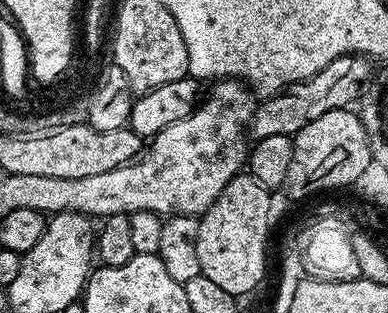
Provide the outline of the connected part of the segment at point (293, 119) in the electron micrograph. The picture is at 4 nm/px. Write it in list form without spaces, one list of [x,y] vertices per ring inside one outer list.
[[[340,56],[310,79],[299,80],[296,84],[288,85],[284,91],[277,92],[275,96],[261,99],[256,105],[256,113],[252,119],[251,139],[258,141],[271,138],[273,134],[293,137],[298,130],[302,130],[302,126],[314,122],[314,118],[322,118],[322,114],[327,112],[355,105],[370,80],[368,64],[370,60],[367,56]]]

